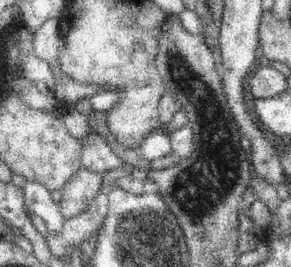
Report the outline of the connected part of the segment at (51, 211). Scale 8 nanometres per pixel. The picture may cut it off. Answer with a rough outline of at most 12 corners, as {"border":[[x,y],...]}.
{"border":[[27,181],[28,208],[43,219],[48,231],[59,231],[64,218],[51,193]]}

